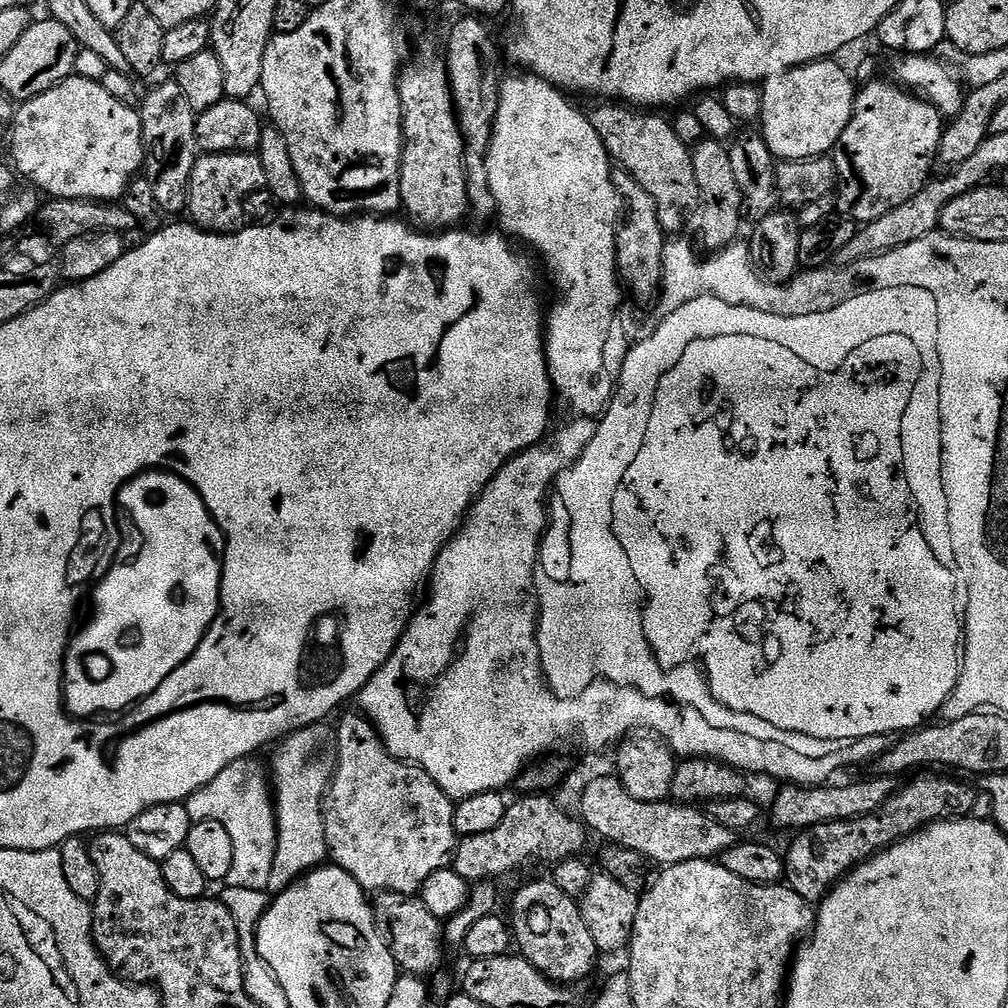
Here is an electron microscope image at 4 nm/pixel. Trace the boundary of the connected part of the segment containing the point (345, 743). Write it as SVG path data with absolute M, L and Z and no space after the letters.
M353 710L349 716L342 717L335 727L337 730L337 738L334 741L334 747L336 747L337 754L340 755L340 760L338 759L338 763L335 765L332 783L328 788L327 797L324 802L324 820L326 842L328 843L328 855L334 861L335 867L350 873L369 893L379 894L382 892L397 892L398 894L406 894L407 896L416 896L422 885L426 882L426 878L430 878L430 874L434 874L438 870L449 867L452 863L452 858L458 843L456 827L454 826L456 804L451 795L445 792L438 782L434 782L434 778L430 778L430 774L426 774L421 768L415 768L413 764L406 764L403 760L394 758L386 750L382 738L378 734L378 730L373 726L371 720L369 720L367 716L361 714L359 711Z

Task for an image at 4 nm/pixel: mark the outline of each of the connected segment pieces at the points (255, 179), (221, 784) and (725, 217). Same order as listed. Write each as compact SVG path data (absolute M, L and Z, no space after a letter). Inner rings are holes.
M210 152L196 157L196 165L192 171L192 185L188 191L188 207L186 209L191 223L205 232L227 234L239 232L246 224L246 198L255 192L267 189L266 170L262 166L256 152Z
M245 758L226 766L218 778L202 786L194 795L189 796L186 807L193 822L213 820L226 826L234 842L234 866L230 866L227 887L241 893L264 892L270 882L271 867L274 865L276 850L276 806L273 803L273 785L270 772L256 761Z
M706 138L691 149L691 153L694 178L698 178L700 187L700 204L690 217L690 232L692 228L693 236L691 239L701 253L715 254L739 237L736 235L740 232L740 216L745 215L742 190L738 190L738 182L734 178L732 154L725 141Z

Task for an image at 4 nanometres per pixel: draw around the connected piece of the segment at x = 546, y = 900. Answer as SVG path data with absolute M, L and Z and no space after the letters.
M555 879L532 880L517 890L510 927L519 955L557 985L577 986L596 968L598 949L594 934L590 934L582 918L579 903L570 894L562 894Z

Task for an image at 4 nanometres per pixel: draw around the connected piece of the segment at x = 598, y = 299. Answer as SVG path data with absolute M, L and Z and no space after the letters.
M520 74L524 76L512 76L503 81L500 85L500 105L496 122L492 130L492 141L488 151L487 170L490 174L490 190L496 199L496 211L498 213L499 227L513 241L521 240L524 244L529 244L533 248L533 253L540 252L546 267L552 271L552 280L556 283L556 292L560 297L556 300L552 312L546 316L546 351L548 354L548 373L552 379L552 387L555 395L560 396L576 411L575 415L580 418L596 418L607 409L612 403L612 393L616 390L616 381L619 379L619 367L611 356L612 345L615 343L615 335L618 332L618 314L622 305L620 299L620 288L622 292L622 281L619 272L616 271L616 230L620 227L622 219L622 205L620 195L612 181L613 161L608 155L606 146L602 138L594 130L591 119L584 116L571 104L569 97L561 89L552 84L547 84L540 76L531 74Z

